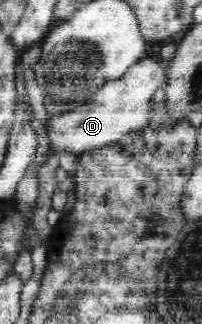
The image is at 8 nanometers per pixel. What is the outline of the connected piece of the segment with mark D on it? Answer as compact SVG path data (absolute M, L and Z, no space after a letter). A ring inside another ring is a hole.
M148 56L142 57L127 69L123 77L99 87L87 105L46 119L47 139L52 152L80 154L91 149L99 149L145 127L151 121L153 107L157 106L162 87L169 78L170 73L166 71L165 62ZM154 98L156 102L153 102Z

